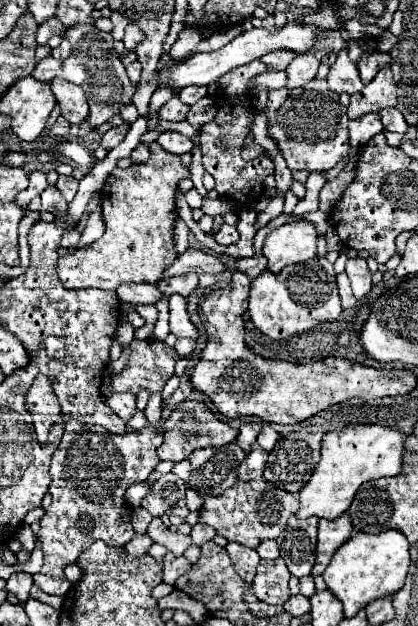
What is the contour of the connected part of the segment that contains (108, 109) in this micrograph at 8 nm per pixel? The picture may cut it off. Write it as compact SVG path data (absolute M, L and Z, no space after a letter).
M73 25L73 39L81 39L79 49L71 49L69 57L61 63L53 61L51 57L39 61L33 71L33 77L37 81L53 81L55 77L61 77L75 85L81 85L85 89L85 95L91 105L87 123L89 123L89 127L97 129L97 127L105 125L113 115L117 115L123 105L129 105L139 87L129 81L125 65L123 65L121 57L115 53L113 37L109 33L99 31L95 25Z

